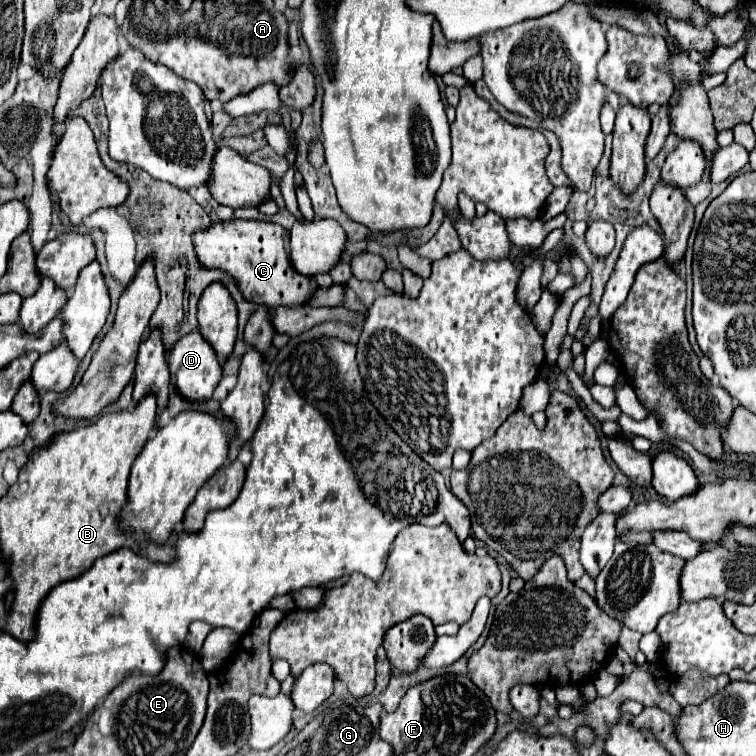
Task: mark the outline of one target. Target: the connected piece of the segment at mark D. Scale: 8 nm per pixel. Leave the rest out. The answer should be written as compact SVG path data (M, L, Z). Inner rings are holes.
M199 330L183 336L183 340L179 340L171 348L167 360L169 360L169 370L173 376L175 388L183 398L187 398L187 400L209 400L213 396L213 390L223 376L223 368L219 364L219 358L215 356L215 350L211 348L211 344L207 344L207 340L203 340Z

